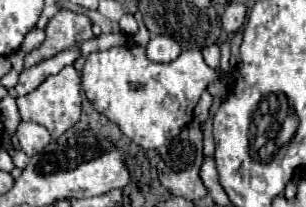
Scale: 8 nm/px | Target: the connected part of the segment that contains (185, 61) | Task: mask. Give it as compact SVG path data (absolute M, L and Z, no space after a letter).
M133 44L115 46L103 52L89 54L81 72L81 88L85 90L85 96L93 104L93 108L101 116L117 124L125 136L129 136L135 144L139 144L145 150L157 150L161 146L167 146L181 132L181 128L193 120L193 108L197 106L201 94L217 78L219 78L217 70L205 64L201 50L185 50L177 60L169 64L159 64L147 58L143 46Z

